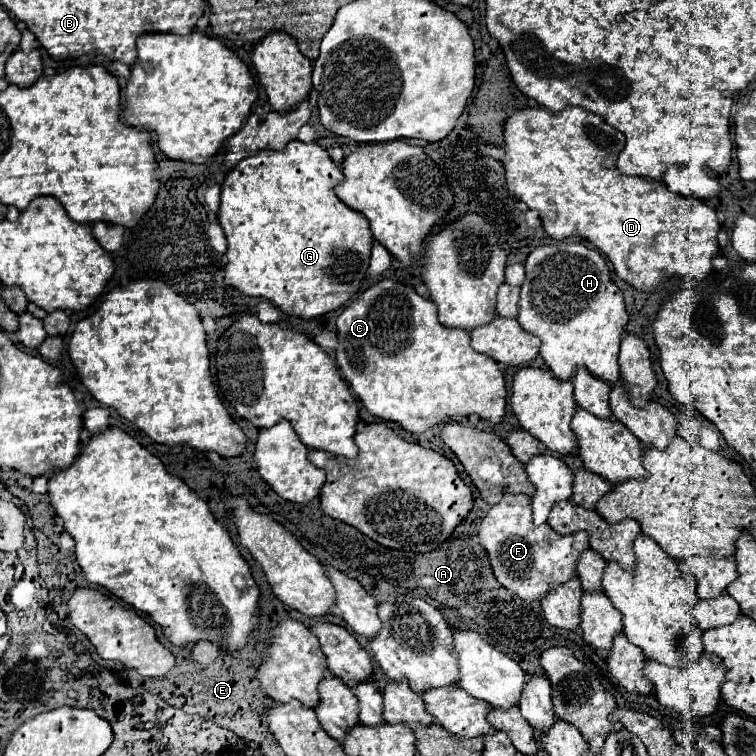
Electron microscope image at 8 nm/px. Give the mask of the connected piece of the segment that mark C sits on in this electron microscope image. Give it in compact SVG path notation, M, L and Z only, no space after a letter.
M382 279L370 285L358 299L344 307L336 319L336 327L336 363L352 391L374 417L396 421L414 435L436 423L450 421L452 417L468 417L472 413L490 423L498 423L502 419L506 407L506 385L498 363L470 347L468 331L450 329L438 323L434 303L420 297L410 285L394 279Z

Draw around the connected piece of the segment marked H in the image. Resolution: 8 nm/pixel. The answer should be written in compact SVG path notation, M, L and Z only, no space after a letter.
M562 241L556 245L536 247L526 259L526 279L520 287L516 319L526 331L542 339L540 357L558 379L570 379L576 367L586 367L594 377L600 377L608 383L616 383L620 379L618 351L624 325L628 323L628 313L622 301L622 293L612 283L608 265L600 251L586 247L580 241Z

